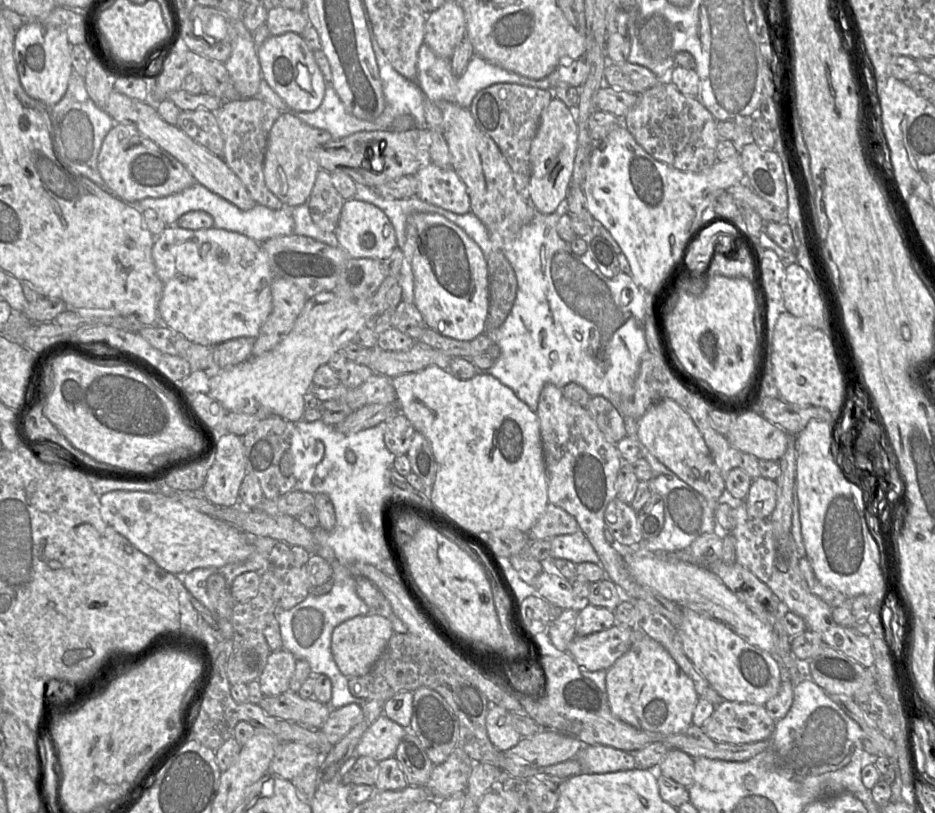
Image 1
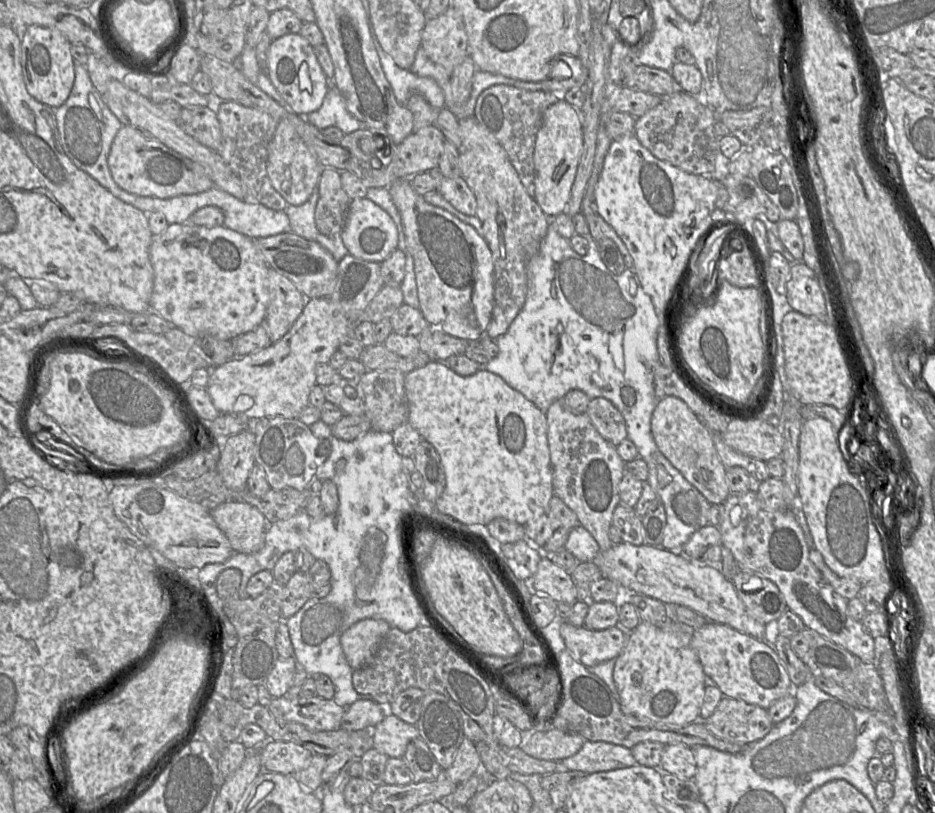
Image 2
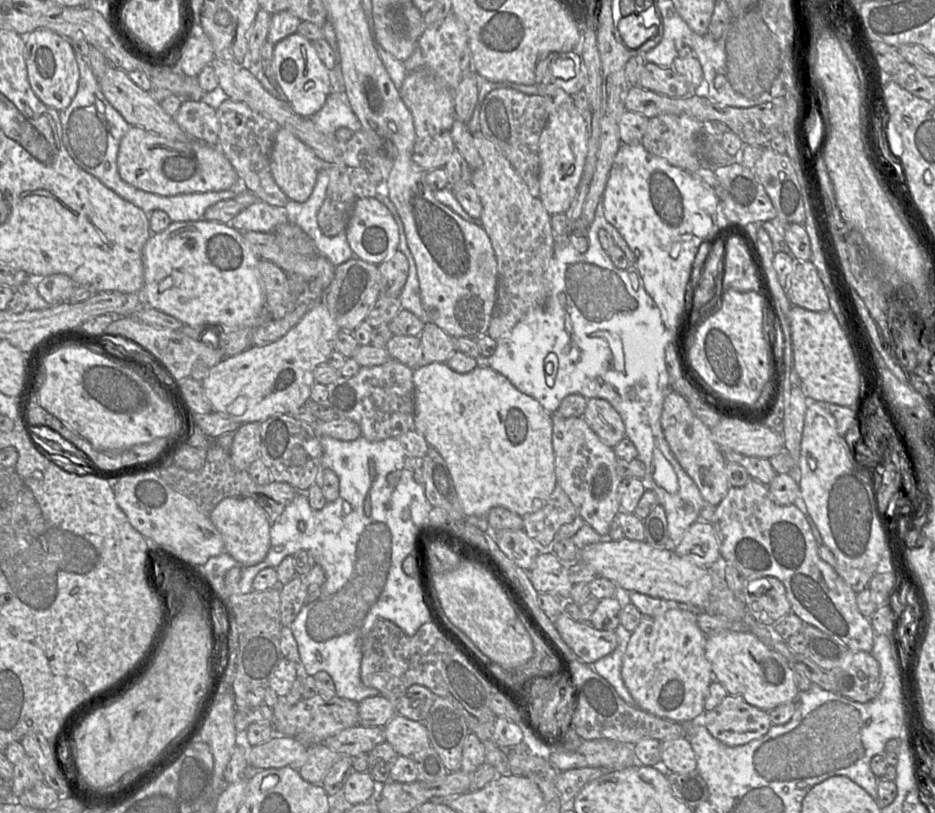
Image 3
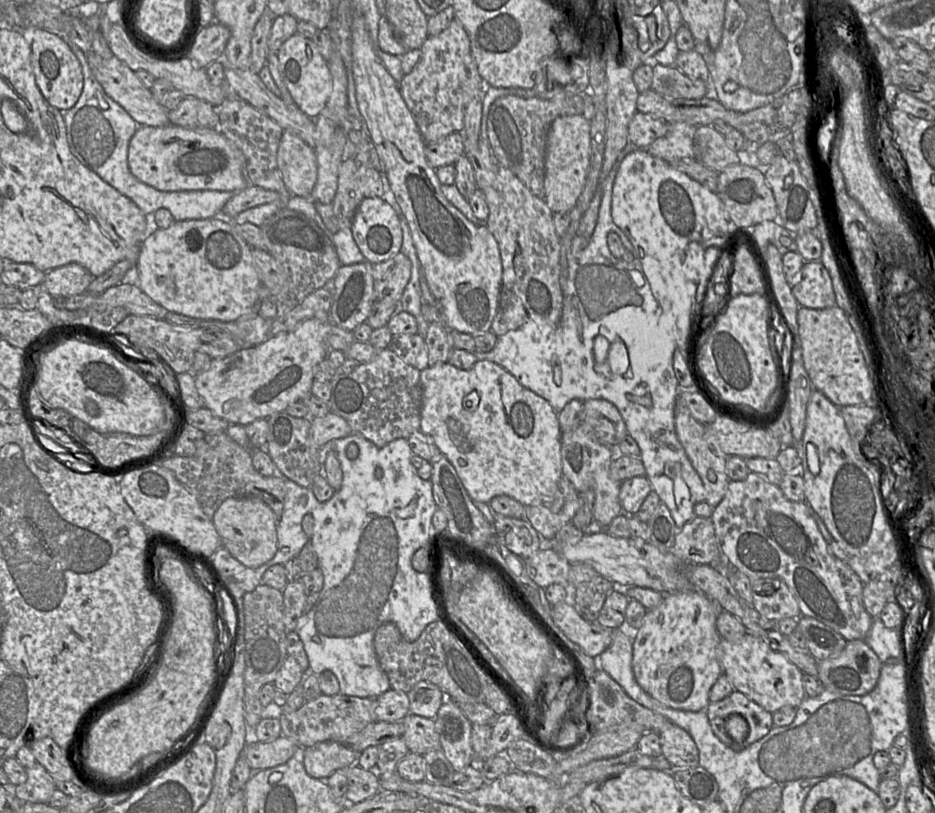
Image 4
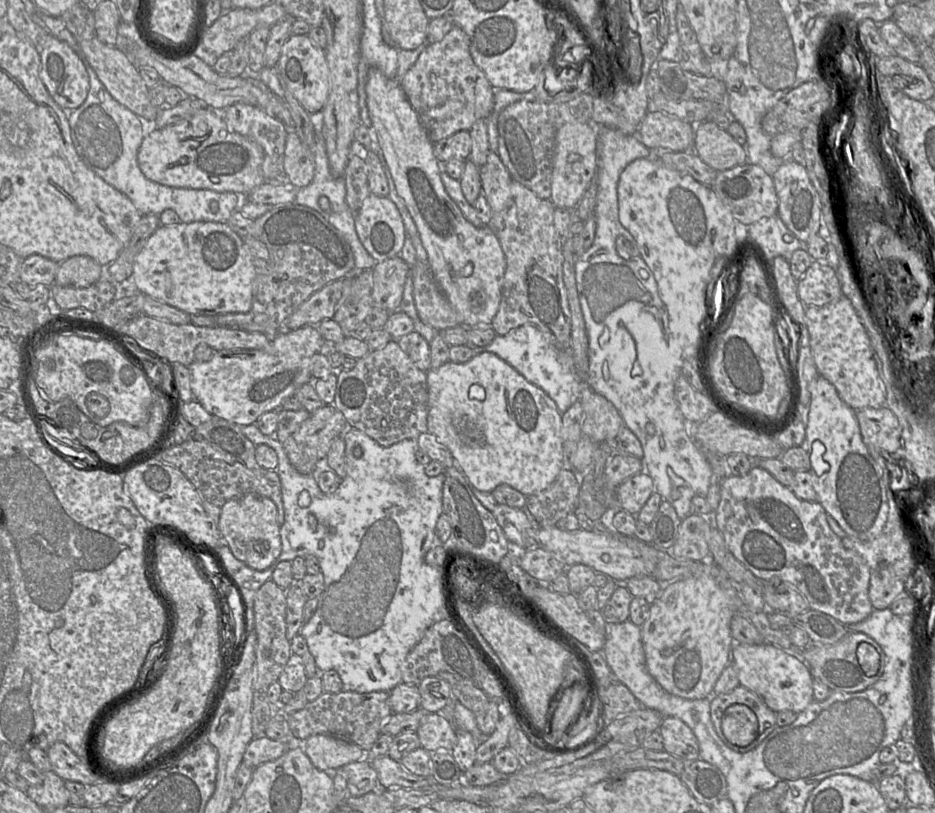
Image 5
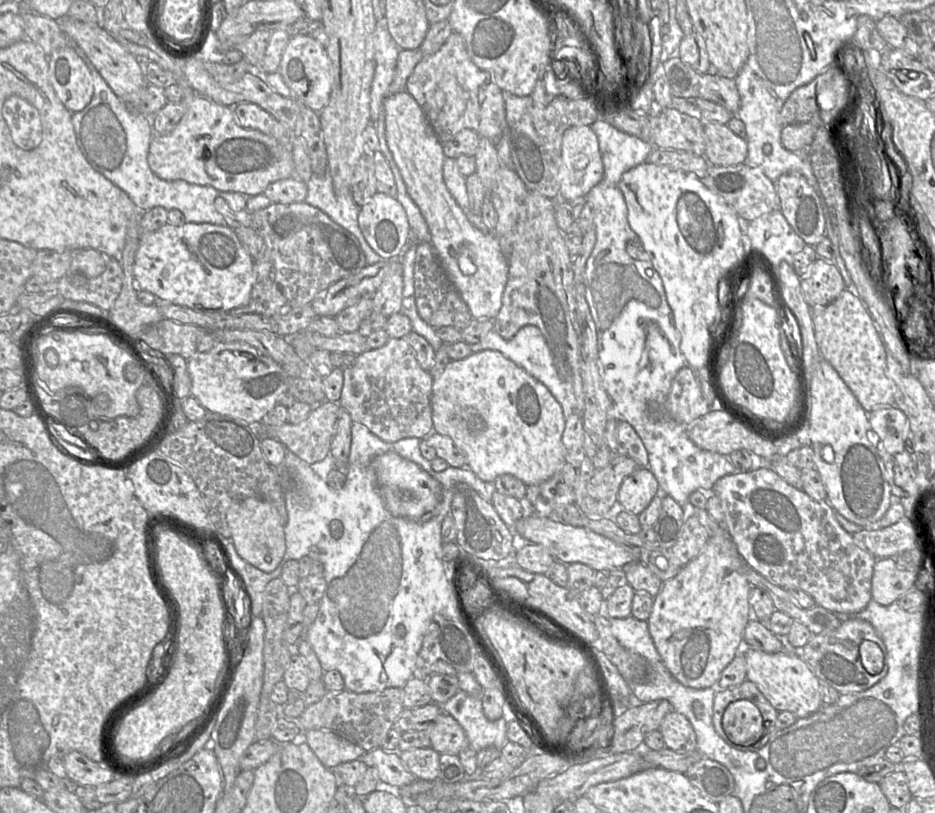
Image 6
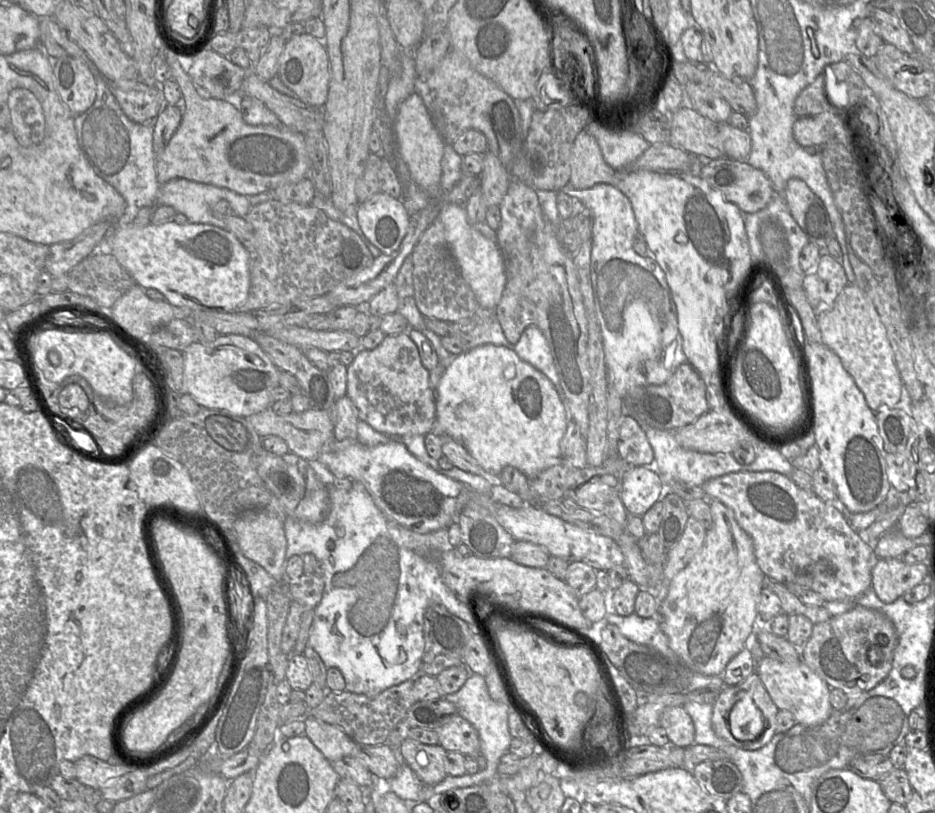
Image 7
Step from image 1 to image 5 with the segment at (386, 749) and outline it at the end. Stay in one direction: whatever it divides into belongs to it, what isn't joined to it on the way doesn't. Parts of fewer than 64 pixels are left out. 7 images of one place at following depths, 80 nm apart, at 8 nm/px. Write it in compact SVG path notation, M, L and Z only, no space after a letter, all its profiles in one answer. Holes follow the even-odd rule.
M426 713L416 731L421 748L429 751L451 751L457 743L456 727L442 713Z

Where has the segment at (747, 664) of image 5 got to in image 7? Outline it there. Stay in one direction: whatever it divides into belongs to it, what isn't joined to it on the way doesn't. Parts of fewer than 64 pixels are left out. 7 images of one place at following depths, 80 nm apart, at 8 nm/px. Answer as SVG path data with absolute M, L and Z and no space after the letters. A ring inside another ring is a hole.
M764 656L756 663L755 672L778 709L792 713L797 723L807 726L820 725L834 711L829 700L830 687L802 660L798 663L788 663Z

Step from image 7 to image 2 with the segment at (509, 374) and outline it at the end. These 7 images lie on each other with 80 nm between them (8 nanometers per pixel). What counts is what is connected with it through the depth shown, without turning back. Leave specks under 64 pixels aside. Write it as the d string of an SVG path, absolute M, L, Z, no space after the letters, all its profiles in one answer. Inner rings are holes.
M434 360L406 373L404 388L407 421L435 447L444 468L445 489L435 502L439 512L466 525L485 526L496 518L525 526L545 512L554 495L552 467L546 416L534 403L496 374L479 369L471 376L460 376L446 362Z

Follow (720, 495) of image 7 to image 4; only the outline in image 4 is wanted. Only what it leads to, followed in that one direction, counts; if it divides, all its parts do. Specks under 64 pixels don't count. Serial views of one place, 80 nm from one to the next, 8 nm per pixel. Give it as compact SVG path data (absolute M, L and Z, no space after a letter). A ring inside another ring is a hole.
M750 472L745 480L729 481L725 496L710 518L720 551L734 569L750 580L782 579L796 599L801 616L822 622L847 641L864 640L873 619L863 604L864 584L829 551L814 514L807 502L788 500L778 485Z

